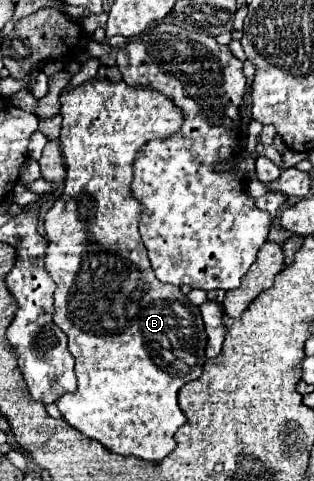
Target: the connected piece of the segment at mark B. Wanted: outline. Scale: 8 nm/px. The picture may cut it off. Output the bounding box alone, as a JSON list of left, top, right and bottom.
[44,77,206,461]

